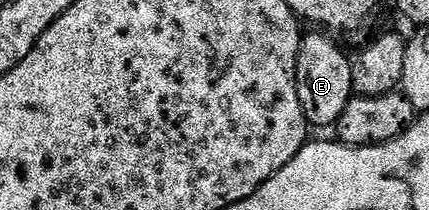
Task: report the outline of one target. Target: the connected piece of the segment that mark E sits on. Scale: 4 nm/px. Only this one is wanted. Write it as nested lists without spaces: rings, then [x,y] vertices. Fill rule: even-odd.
[[[309,30],[302,35],[297,59],[297,89],[303,114],[314,129],[332,129],[337,119],[347,110],[347,102],[352,100],[353,60],[345,57],[345,52],[336,44],[332,35],[321,30]]]

